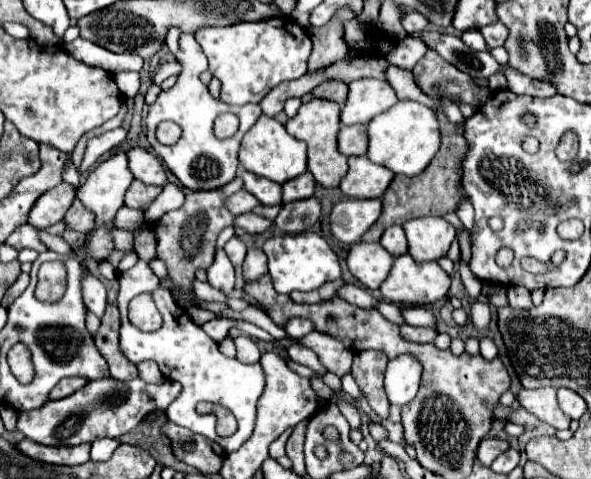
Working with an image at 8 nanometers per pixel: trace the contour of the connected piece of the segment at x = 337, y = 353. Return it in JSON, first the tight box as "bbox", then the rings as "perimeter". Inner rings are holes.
{"bbox":[294,331,354,377],"perimeter":[[[312,331],[310,335],[298,337],[294,341],[298,341],[302,347],[312,349],[318,355],[320,363],[326,367],[326,371],[330,371],[330,373],[334,373],[338,377],[352,371],[354,353],[346,351],[346,347],[342,347],[342,343],[338,343],[334,337]]]}

